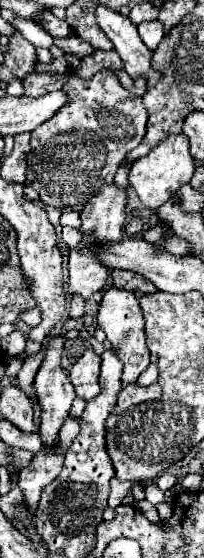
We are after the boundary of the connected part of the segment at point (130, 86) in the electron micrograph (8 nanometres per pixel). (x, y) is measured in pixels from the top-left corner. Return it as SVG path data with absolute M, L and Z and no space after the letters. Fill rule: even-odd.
M112 70L112 73L118 77L123 85L126 85L126 90L130 91L131 93L134 93L139 97L142 97L142 95L146 93L146 87L144 86L142 88L139 88L135 86L134 81L130 78L125 70Z

